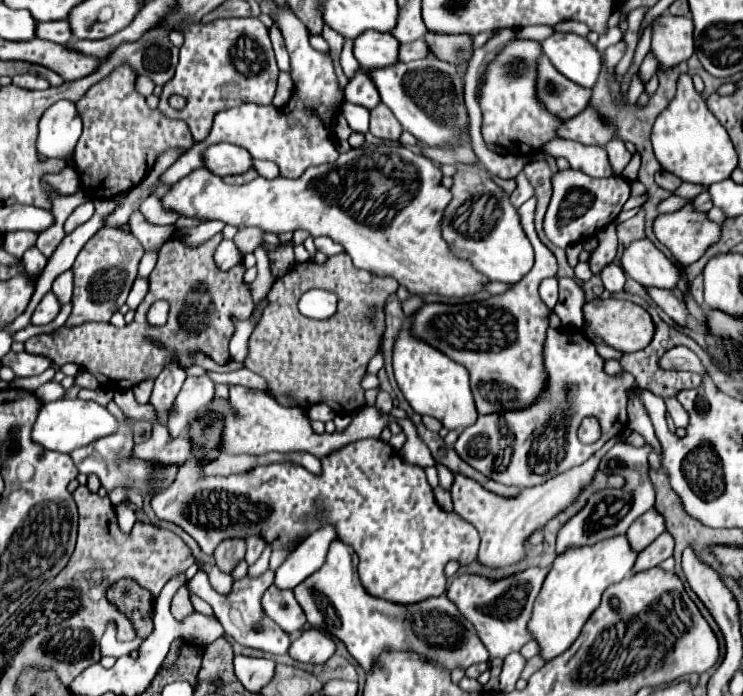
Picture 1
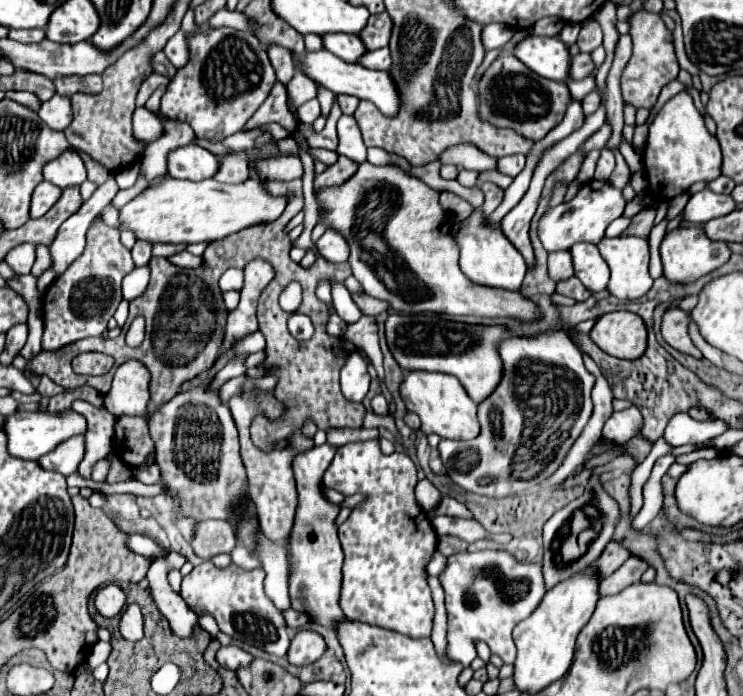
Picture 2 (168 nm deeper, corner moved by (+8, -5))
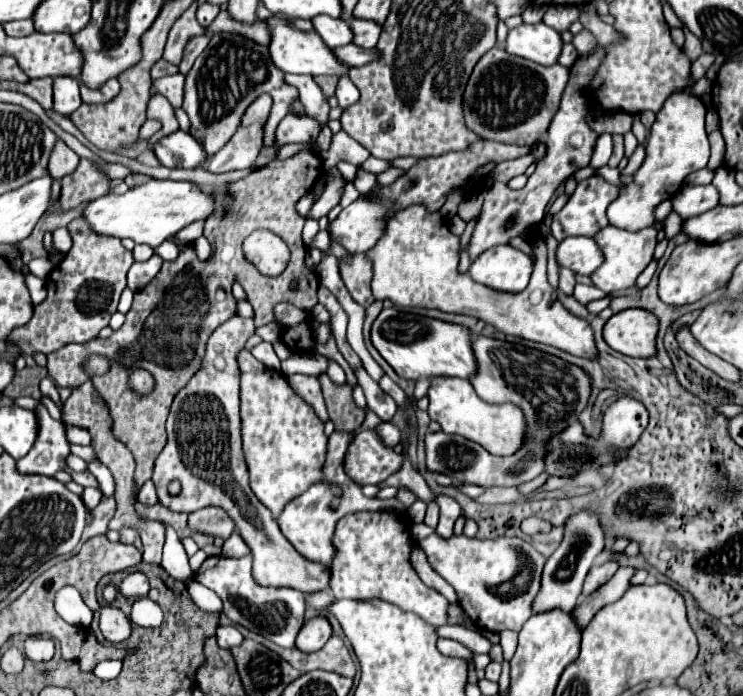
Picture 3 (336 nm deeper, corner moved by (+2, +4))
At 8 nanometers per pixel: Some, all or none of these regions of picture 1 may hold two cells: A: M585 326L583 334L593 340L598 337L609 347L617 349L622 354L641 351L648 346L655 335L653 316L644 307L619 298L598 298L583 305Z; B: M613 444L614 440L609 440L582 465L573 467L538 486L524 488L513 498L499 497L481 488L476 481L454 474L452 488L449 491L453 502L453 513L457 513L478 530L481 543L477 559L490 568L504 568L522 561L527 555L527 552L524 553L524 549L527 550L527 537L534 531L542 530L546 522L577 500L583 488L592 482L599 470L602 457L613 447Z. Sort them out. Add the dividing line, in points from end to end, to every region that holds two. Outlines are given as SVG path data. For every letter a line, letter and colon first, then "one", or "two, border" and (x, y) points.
A: one
B: one

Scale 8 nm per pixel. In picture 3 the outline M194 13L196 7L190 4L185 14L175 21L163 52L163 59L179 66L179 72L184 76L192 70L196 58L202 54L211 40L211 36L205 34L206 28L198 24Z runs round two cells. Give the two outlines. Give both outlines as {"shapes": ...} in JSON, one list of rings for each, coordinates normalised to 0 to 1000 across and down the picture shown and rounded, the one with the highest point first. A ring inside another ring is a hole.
{"shapes":[[[[256,6],[249,20],[236,30],[234,37],[227,45],[219,85],[237,95],[241,95],[245,89],[250,65],[256,56],[277,46],[277,40],[266,34],[261,19],[264,19],[264,10],[258,10]]],[[[280,49],[265,50],[256,56],[250,65],[245,89],[241,93],[241,103],[245,105],[245,108],[253,108],[261,95],[264,83],[272,78],[275,70],[277,70],[283,57],[284,52]]]]}

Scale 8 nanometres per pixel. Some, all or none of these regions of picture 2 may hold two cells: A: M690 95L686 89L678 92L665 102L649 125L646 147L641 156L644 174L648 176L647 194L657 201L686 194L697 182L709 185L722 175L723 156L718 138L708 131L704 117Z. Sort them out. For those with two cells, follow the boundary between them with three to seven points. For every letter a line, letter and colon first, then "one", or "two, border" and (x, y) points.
A: one

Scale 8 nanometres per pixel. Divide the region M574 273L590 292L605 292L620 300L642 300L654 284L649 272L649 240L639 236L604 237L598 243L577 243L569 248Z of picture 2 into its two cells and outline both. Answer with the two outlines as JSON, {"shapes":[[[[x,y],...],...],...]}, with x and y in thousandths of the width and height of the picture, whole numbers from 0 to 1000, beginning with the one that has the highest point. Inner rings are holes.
{"shapes":[[[[860,339],[813,341],[805,349],[805,358],[822,392],[817,421],[834,431],[864,431],[880,408],[873,391],[873,345]]],[[[794,348],[777,349],[766,356],[770,364],[773,392],[794,420],[803,422],[817,418],[821,388],[806,364],[805,352]]]]}

